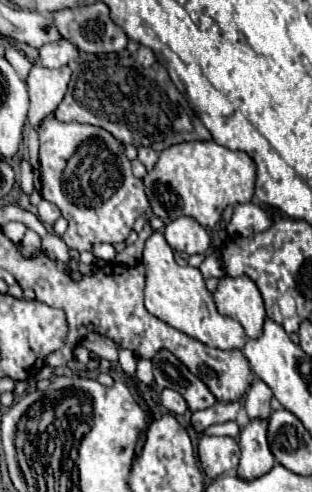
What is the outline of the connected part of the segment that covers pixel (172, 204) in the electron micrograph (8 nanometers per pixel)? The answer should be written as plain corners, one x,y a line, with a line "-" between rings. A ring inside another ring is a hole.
190,141
166,147
158,163
144,177
144,191
148,203
162,221
170,223
180,215
194,217
204,227
214,227
226,205
248,203
254,197
256,167
242,151
230,151
214,141

